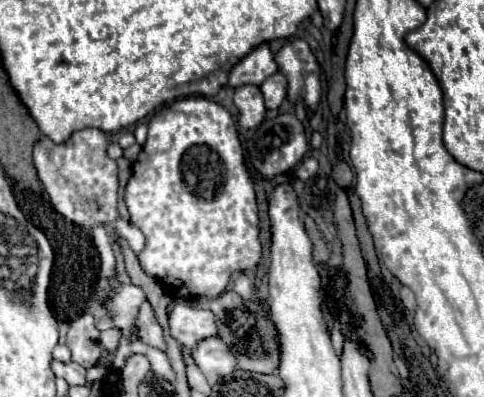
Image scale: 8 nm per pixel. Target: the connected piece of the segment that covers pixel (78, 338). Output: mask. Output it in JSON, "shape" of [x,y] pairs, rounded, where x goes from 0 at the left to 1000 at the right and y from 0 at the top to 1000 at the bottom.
{"shape":[[[186,793],[149,809],[140,829],[136,869],[149,884],[149,909],[165,914],[174,929],[198,919],[198,909],[211,894],[211,874],[202,859],[202,829],[194,824],[194,804]]]}

